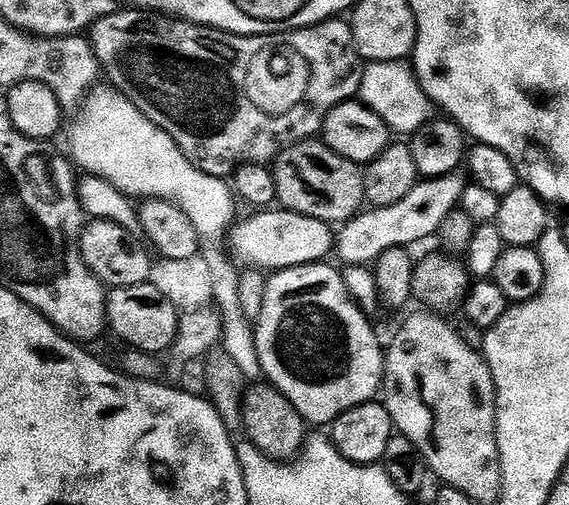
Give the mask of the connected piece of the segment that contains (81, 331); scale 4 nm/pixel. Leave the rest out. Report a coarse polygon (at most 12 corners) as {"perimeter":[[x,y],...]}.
{"perimeter":[[60,265],[25,301],[90,345],[110,327],[105,282]]}

